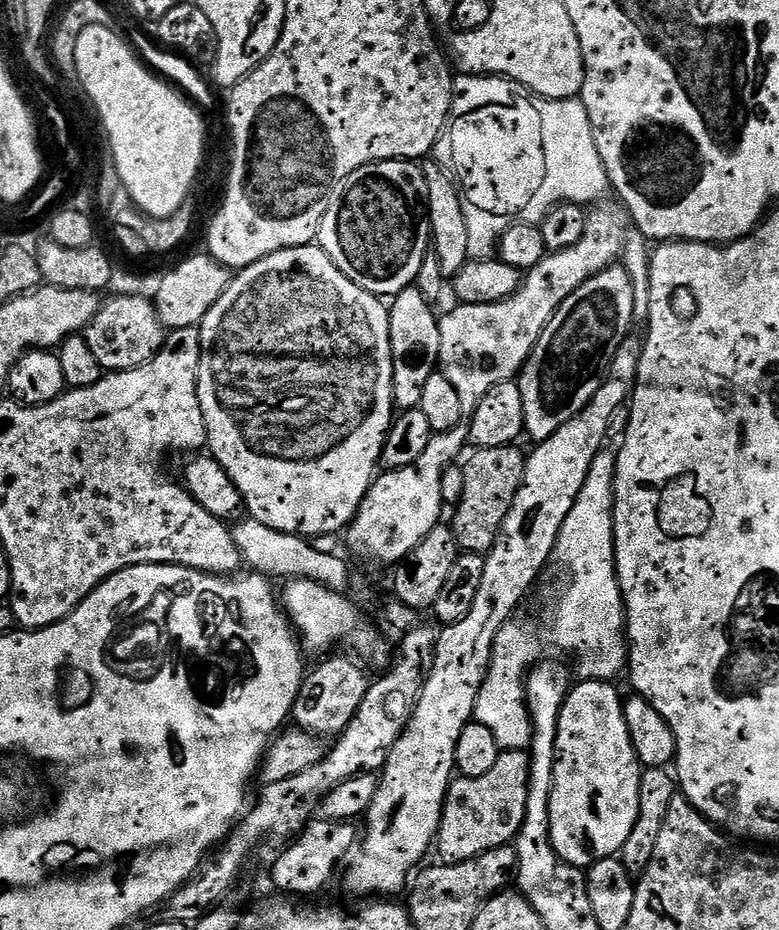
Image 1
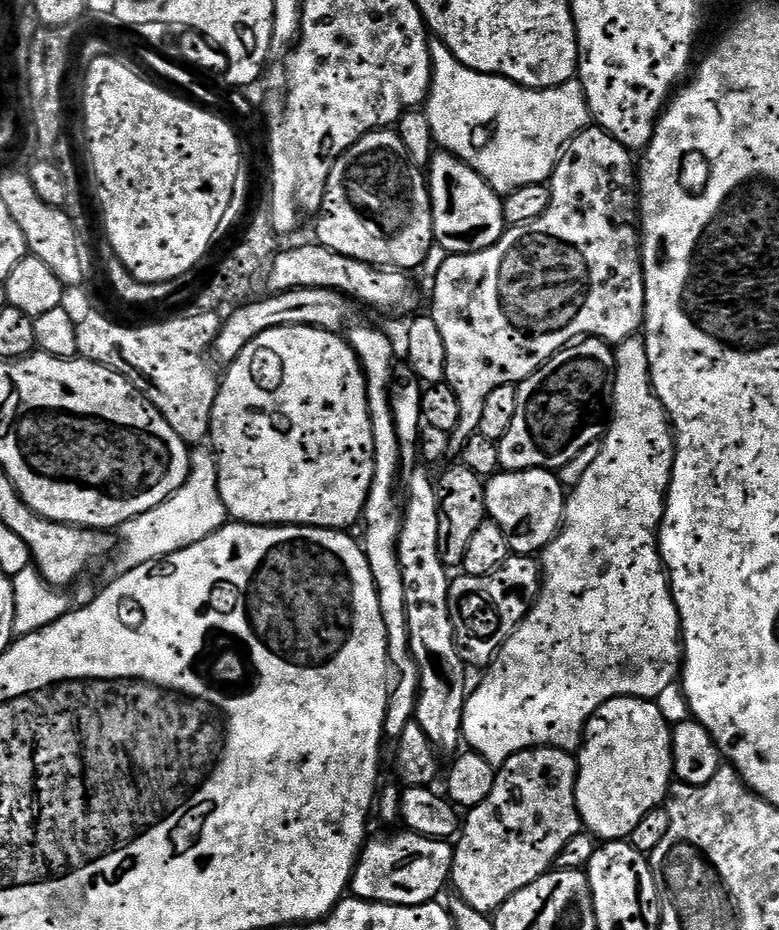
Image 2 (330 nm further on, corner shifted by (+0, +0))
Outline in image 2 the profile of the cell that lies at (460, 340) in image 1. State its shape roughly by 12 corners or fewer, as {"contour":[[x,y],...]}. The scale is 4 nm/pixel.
{"contour":[[599,126],[550,206],[451,254],[430,314],[458,394],[644,323],[633,153]]}

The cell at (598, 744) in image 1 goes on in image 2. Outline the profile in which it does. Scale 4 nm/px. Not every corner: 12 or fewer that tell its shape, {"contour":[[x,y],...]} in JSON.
{"contour":[[616,696],[590,717],[576,814],[627,841],[673,783],[655,700]]}

